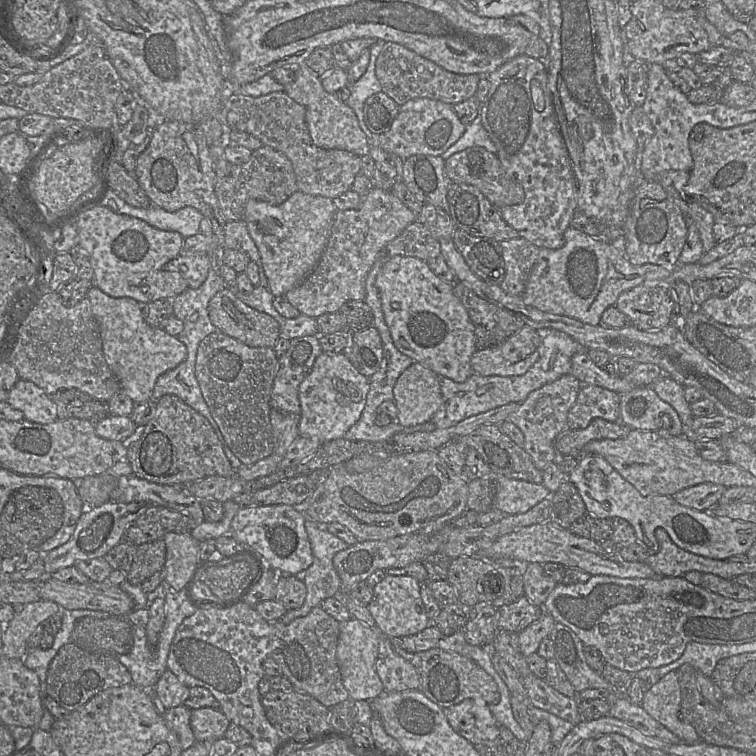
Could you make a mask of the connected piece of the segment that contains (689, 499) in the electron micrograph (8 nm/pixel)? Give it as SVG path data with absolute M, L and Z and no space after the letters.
M706 482L680 490L672 497L683 506L704 511L717 505L725 490L723 485Z

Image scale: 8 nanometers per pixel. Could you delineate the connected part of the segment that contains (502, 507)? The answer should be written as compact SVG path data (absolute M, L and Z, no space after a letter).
M505 476L493 477L493 484L493 507L510 515L525 513L552 494L542 483L537 484Z

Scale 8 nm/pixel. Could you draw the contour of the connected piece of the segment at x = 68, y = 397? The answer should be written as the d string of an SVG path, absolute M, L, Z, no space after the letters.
M60 389L51 398L57 407L59 420L78 418L96 423L111 415L108 401L78 389Z

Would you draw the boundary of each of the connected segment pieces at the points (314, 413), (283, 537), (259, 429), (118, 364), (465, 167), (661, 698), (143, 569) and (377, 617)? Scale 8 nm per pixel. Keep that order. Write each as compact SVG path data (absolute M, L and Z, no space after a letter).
M322 352L317 357L311 373L299 387L299 403L301 407L299 419L300 436L317 438L321 443L344 438L347 430L360 419L366 405L369 389L369 378L359 373L344 353Z
M291 505L240 507L231 522L230 534L244 547L256 551L267 567L281 574L301 577L313 561L305 515Z
M220 331L199 344L195 375L203 398L231 451L244 465L267 458L274 451L270 422L270 394L278 369L273 348L251 347Z
M96 285L90 287L87 297L100 328L104 358L118 380L120 390L135 404L149 400L157 378L185 360L185 344L164 329L146 323L142 316L143 305L133 298L111 297Z
M473 146L457 152L445 160L445 170L452 182L475 186L496 207L520 204L525 198L523 186L513 179L495 153Z
M674 670L649 689L641 706L682 742L697 743L701 739L695 728L680 718L681 702L682 691L678 670Z
M164 539L138 545L131 568L126 573L126 580L133 585L140 586L153 573L163 569L165 559L166 545Z
M386 575L373 587L373 598L368 609L378 631L389 639L415 635L431 624L421 599L421 583L407 575Z

